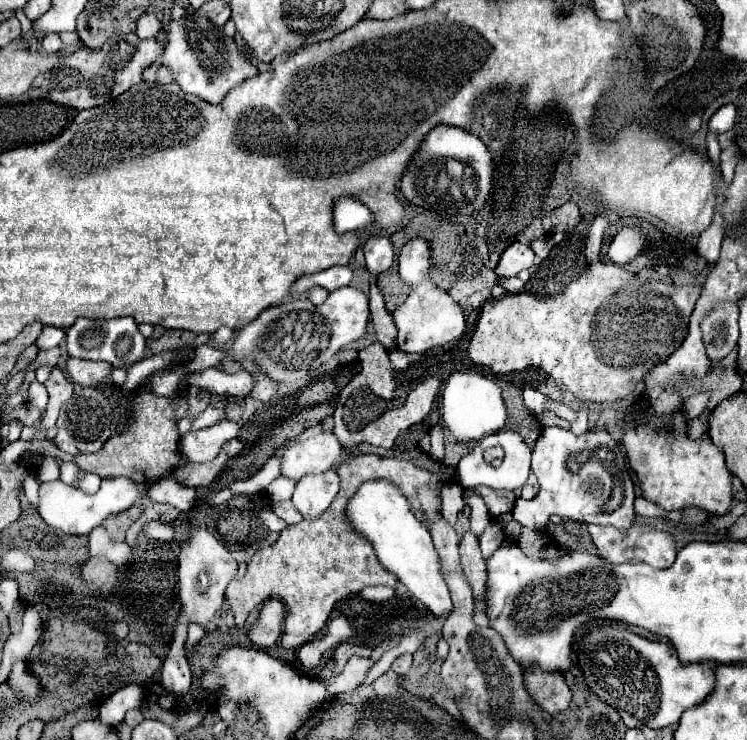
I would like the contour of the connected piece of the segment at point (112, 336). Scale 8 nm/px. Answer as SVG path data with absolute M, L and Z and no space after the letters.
M79 318L67 330L67 352L71 358L87 358L87 360L105 360L115 368L129 368L145 354L145 338L141 336L133 318L111 318L111 320L91 320Z

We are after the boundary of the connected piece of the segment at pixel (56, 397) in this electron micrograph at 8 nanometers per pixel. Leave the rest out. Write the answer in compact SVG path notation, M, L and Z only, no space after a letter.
M55 366L51 370L49 380L45 382L45 388L49 392L49 404L47 404L45 416L49 416L51 420L57 420L57 404L65 404L73 396L73 384L67 378L67 374L59 366Z

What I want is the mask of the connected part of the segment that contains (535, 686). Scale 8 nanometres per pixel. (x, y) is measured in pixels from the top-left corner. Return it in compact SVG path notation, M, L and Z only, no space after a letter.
M541 668L525 670L525 684L533 694L535 702L549 714L559 714L569 708L571 690L565 684L563 674L545 672Z

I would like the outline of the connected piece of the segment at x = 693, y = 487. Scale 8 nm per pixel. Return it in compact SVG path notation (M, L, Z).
M645 414L637 420L623 424L625 436L623 446L631 468L641 480L643 496L665 510L683 510L687 506L701 508L709 514L723 516L729 512L731 494L731 472L725 466L725 456L709 438L689 440L685 434L687 420L681 414L671 416L671 428L663 426L663 418Z

